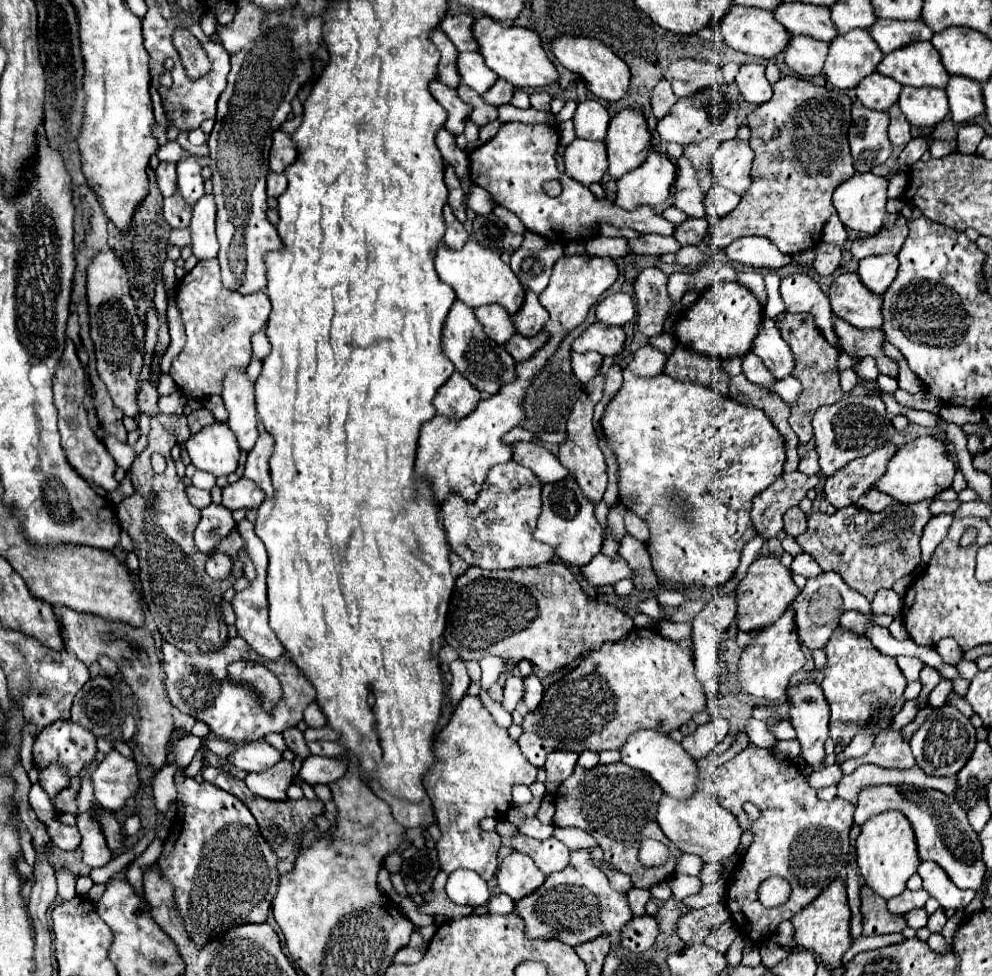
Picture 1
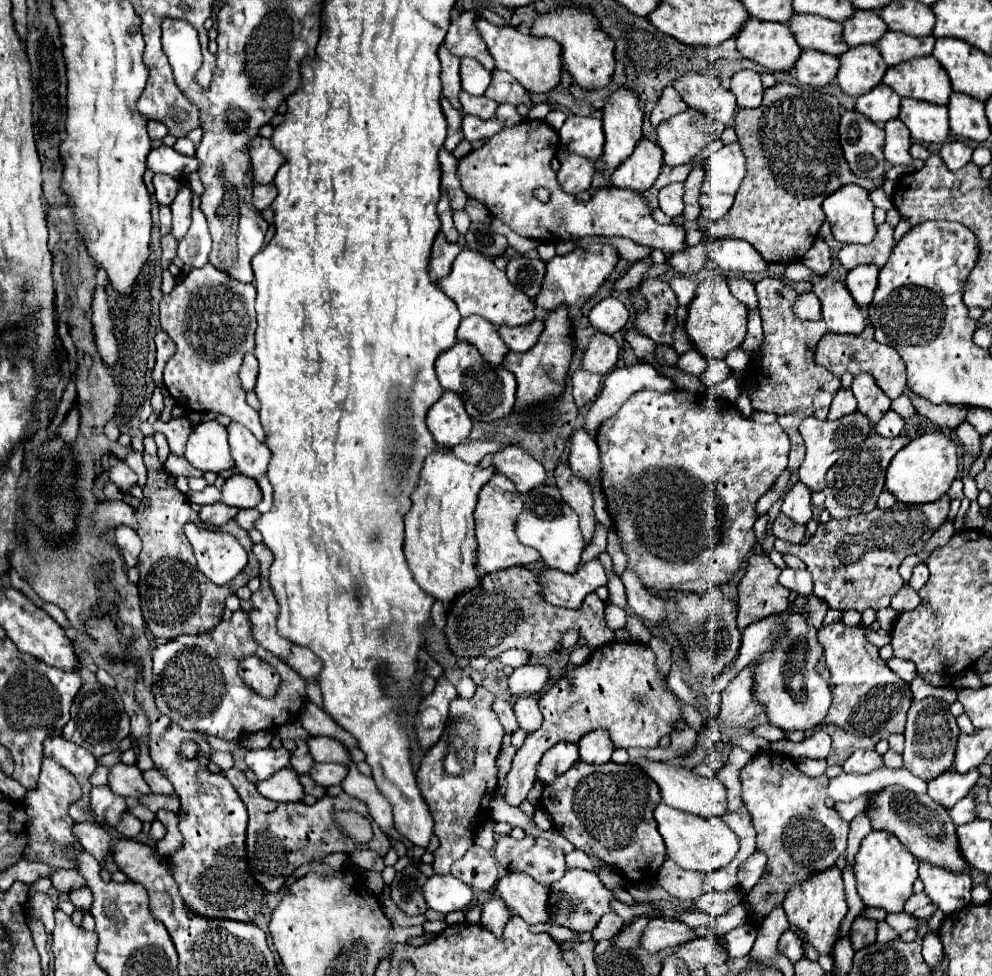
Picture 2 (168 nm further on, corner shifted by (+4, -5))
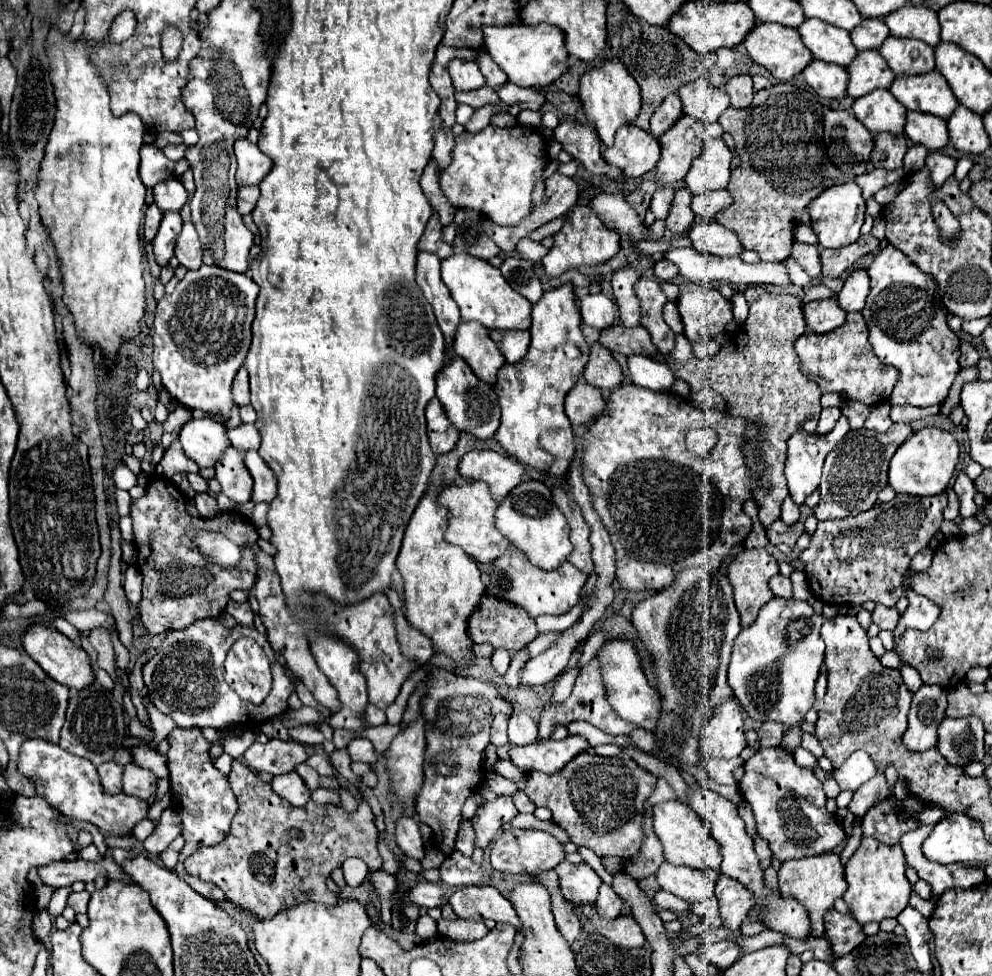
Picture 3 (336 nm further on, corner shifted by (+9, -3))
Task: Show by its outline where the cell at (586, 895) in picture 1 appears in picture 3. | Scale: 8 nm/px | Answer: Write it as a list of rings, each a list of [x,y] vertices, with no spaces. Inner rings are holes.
[[[563,860],[555,872],[559,874],[559,890],[573,908],[579,908],[581,904],[593,904],[597,900],[601,878],[589,864],[571,864]]]

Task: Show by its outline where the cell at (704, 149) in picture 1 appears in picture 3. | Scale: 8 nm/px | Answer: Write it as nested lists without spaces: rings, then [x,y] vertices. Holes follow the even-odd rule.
[[[679,188],[675,192],[675,200],[665,224],[673,234],[685,234],[687,228],[691,228],[693,218],[695,214],[691,210],[691,192],[689,188]]]

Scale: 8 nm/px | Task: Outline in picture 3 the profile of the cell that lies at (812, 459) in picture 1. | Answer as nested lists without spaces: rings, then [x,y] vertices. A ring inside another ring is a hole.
[[[787,496],[785,500],[783,500],[783,506],[781,506],[781,520],[783,522],[787,522],[787,524],[795,524],[797,520],[799,520],[799,512],[801,510],[801,506],[797,506],[793,500],[791,500],[791,496]]]

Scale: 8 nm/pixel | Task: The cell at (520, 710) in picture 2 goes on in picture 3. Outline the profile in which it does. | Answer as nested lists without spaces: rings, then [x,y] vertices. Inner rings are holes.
[[[517,712],[509,718],[509,742],[515,746],[525,746],[537,740],[537,724],[535,720],[525,712]]]

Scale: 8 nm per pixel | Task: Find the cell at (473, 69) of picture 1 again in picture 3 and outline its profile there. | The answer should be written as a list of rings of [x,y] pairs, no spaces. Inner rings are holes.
[[[469,60],[451,62],[449,74],[451,74],[455,90],[477,90],[485,84],[485,78],[483,78],[479,66]]]

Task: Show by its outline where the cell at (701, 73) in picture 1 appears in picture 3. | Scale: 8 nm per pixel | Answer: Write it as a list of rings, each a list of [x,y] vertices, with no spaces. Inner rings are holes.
[[[705,78],[683,84],[679,88],[683,112],[699,118],[705,124],[717,122],[719,116],[729,108],[729,96],[721,88],[713,88]]]

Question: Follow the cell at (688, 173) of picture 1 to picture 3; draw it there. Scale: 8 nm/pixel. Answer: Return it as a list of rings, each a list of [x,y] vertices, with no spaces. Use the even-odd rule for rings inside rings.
[[[661,186],[655,194],[653,194],[653,200],[651,200],[651,212],[655,214],[655,218],[661,218],[665,220],[669,210],[671,210],[671,204],[673,204],[673,194],[675,190],[671,186]]]

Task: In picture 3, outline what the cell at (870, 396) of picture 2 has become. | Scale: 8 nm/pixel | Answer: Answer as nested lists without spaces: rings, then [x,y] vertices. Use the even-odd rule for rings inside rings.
[[[847,400],[843,406],[841,406],[843,414],[849,418],[851,422],[851,430],[857,430],[857,428],[863,428],[869,414],[871,414],[871,406],[865,406],[863,402],[859,400]]]

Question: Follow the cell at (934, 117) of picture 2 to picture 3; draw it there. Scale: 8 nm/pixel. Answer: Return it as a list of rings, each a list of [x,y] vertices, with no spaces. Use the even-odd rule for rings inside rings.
[[[907,110],[905,134],[913,144],[923,144],[927,150],[941,150],[949,142],[945,120],[917,110]]]

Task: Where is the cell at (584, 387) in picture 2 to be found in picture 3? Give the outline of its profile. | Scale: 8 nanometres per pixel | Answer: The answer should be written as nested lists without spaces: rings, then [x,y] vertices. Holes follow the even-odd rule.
[[[583,378],[577,380],[577,384],[569,390],[565,398],[565,414],[569,416],[573,426],[579,426],[579,422],[587,422],[591,414],[595,414],[597,418],[603,412],[603,408],[605,408],[605,400],[601,390],[587,384]]]

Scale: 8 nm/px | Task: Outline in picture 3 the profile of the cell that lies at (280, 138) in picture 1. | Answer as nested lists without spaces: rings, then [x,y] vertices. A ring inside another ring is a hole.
[[[249,140],[235,142],[235,156],[237,156],[237,186],[251,186],[259,184],[273,168],[273,160],[267,158],[257,144]]]

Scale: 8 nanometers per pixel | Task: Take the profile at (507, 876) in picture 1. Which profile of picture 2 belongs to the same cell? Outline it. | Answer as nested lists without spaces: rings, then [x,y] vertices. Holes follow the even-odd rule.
[[[508,872],[496,884],[500,898],[526,924],[548,922],[548,890],[550,886],[536,882],[524,872]]]

